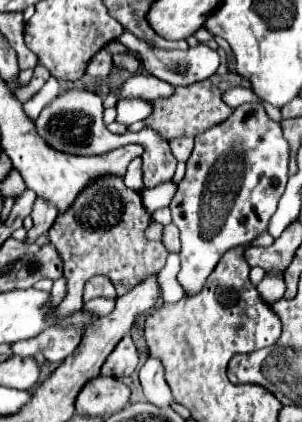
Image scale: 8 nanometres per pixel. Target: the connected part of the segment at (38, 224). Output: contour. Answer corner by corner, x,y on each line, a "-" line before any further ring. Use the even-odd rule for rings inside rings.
37,198
35,200
35,206
33,206
33,212
31,212
31,218
33,218
33,228
27,232
27,244
31,244
37,236
45,234
51,224
55,222
55,216
59,212
55,210
55,206
51,206
51,202
47,202
45,198

